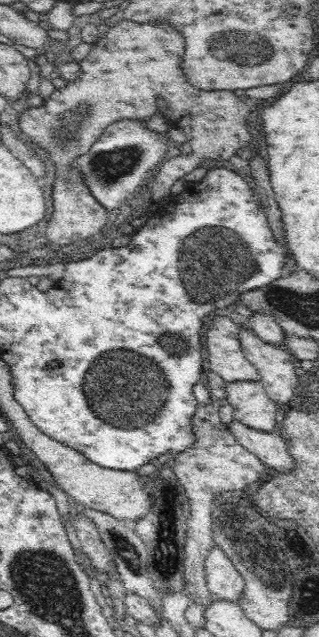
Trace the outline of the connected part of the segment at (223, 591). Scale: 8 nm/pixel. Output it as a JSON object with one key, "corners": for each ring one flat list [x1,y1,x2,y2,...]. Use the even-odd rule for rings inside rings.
{"corners":[[217,546,209,549,205,557,205,579,215,600,237,603,244,593,243,577]]}

